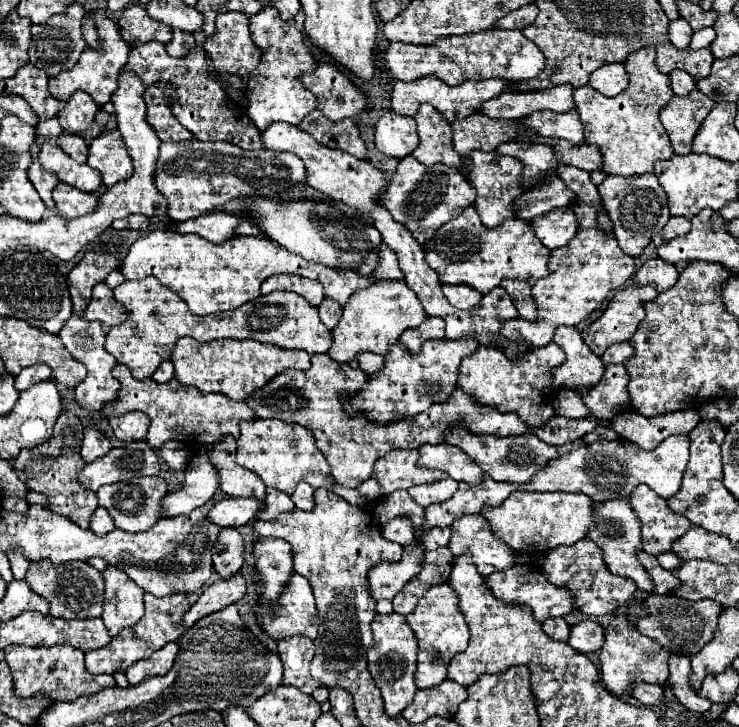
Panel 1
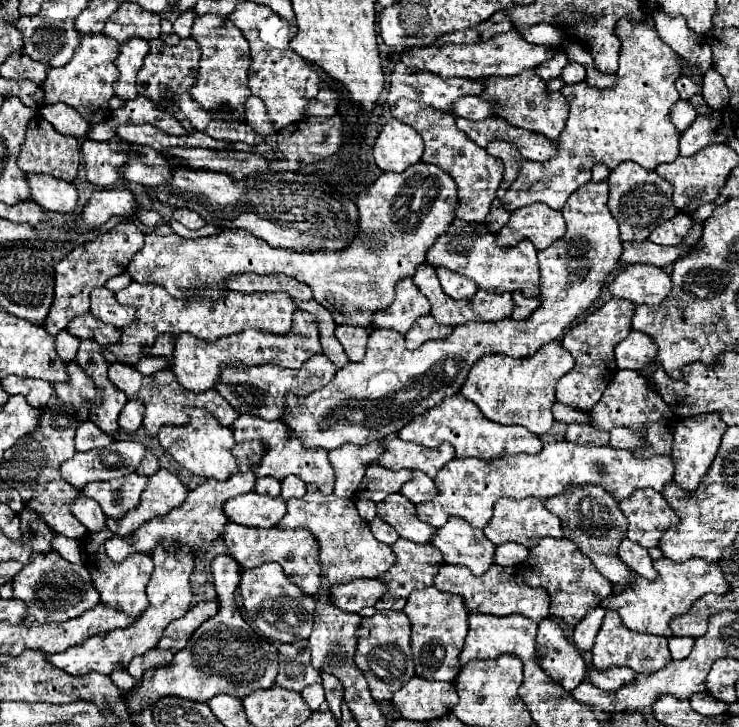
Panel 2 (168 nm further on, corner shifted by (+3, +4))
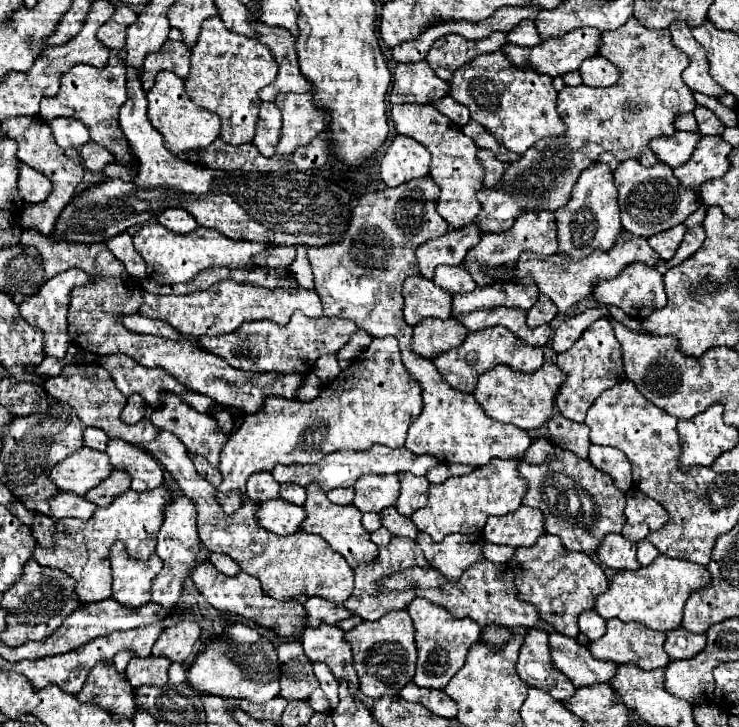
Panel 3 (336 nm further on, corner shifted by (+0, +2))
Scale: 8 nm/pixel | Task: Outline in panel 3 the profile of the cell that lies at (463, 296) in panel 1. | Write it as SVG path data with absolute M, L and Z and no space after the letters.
M440 265L440 267L436 269L434 283L436 283L440 289L452 293L452 295L456 295L456 293L472 293L472 291L476 291L476 287L478 287L478 285L474 283L474 279L470 277L470 273L466 273L466 269L460 265Z

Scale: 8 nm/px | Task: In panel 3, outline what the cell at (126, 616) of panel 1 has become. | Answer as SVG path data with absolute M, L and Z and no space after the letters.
M116 541L110 547L112 565L112 597L124 607L142 607L150 601L152 579L162 569L162 559L152 553L146 561L130 559L124 551L124 543Z

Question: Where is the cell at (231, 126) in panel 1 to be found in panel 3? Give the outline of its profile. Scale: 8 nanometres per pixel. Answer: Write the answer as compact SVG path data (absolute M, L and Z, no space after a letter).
M166 41L158 53L148 55L142 67L142 87L146 91L160 71L172 71L186 79L190 75L190 49L182 41Z

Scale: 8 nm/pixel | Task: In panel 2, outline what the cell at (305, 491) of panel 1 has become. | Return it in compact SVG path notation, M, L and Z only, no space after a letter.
M289 475L281 481L281 497L285 501L295 499L295 497L303 497L303 495L305 495L305 483L299 477Z

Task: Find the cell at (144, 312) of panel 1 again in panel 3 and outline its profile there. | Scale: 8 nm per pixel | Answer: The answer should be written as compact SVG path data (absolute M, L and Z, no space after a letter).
M220 281L220 289L218 285L214 285L212 289L206 291L196 291L192 295L154 295L150 291L142 291L144 303L140 307L140 315L152 317L152 319L160 319L166 321L168 325L172 325L180 335L192 335L192 337L200 337L200 335L226 335L236 331L242 323L248 321L258 321L258 319L270 319L276 325L288 325L292 311L300 310L307 317L317 317L317 307L319 307L319 317L323 316L322 302L319 295L314 289L306 291L300 289L298 293L286 293L286 291L268 291L256 285L238 285L236 281Z

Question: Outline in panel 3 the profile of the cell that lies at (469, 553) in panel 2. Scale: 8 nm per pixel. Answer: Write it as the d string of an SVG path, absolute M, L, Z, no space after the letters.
M420 533L416 543L422 547L426 559L430 561L432 567L440 569L446 579L458 581L458 577L476 561L484 559L482 547L486 539L482 533L472 533L472 535L446 535L440 543L432 541L428 533Z

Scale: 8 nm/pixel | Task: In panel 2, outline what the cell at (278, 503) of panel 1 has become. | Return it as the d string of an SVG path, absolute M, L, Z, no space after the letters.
M259 477L255 483L255 491L265 495L279 495L281 487L279 487L279 481L273 477Z

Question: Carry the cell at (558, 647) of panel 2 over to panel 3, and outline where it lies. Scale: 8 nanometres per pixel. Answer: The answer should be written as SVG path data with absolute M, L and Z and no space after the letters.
M532 627L526 633L526 639L520 647L520 657L516 663L518 675L530 685L544 689L558 701L566 701L574 695L576 687L572 681L554 669L550 661L550 643L548 643L548 631Z

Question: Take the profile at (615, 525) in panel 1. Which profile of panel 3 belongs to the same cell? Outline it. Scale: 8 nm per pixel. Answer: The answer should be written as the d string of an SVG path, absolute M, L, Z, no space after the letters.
M556 447L556 457L542 465L520 465L522 477L528 481L524 505L536 507L546 517L546 533L558 535L566 549L596 553L608 533L620 533L624 525L624 493L590 461L574 457L574 453Z

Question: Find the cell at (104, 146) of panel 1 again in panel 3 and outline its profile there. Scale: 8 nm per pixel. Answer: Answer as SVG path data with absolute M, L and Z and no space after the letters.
M92 140L82 145L80 155L82 155L84 165L86 165L92 173L102 173L108 163L114 163L114 161L116 161L116 157L114 157L110 151L102 149L100 145Z

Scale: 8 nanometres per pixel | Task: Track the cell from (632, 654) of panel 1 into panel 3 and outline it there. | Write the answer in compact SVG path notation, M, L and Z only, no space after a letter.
M618 619L606 621L606 629L608 629L606 635L600 637L598 641L590 643L590 647L588 647L590 653L596 659L614 661L618 665L634 663L640 669L658 669L658 667L666 667L670 663L670 657L668 657L668 653L662 647L664 639L666 639L666 633L646 629L644 625L638 625L638 623L624 623L624 621L618 621Z

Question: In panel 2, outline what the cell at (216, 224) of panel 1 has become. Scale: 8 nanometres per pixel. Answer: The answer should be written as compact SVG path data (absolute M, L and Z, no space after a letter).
M175 209L173 219L185 225L187 229L201 229L205 225L203 219L199 219L199 215L195 215L195 211L189 211L189 209Z

